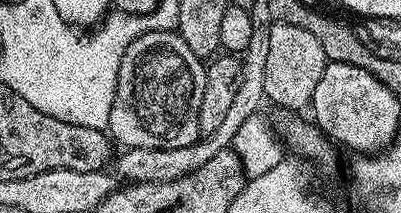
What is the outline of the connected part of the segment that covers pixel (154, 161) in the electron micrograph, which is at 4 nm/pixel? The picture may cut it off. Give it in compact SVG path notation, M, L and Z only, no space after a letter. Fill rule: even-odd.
M243 59L243 81L240 82L239 93L235 93L234 103L227 109L221 125L209 136L202 136L190 146L180 146L178 149L163 149L162 147L132 147L124 150L116 158L116 174L125 178L126 182L150 183L151 181L169 181L185 176L199 169L204 162L211 161L216 154L228 150L235 139L240 126L249 117L258 114L261 103L265 101L264 74L267 73L267 63L257 63L257 59Z

